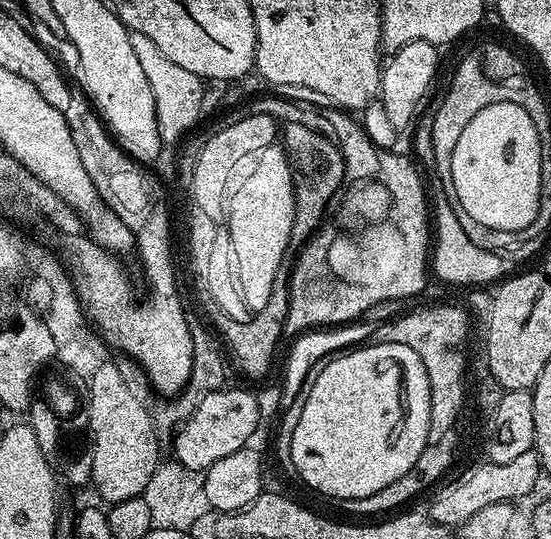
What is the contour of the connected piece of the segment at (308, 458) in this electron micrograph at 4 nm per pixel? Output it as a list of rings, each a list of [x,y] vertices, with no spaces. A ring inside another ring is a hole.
[[[397,340],[390,342],[378,342],[375,346],[362,344],[349,352],[339,353],[334,356],[334,364],[318,380],[314,393],[310,395],[310,401],[306,405],[306,412],[303,414],[302,425],[298,426],[297,434],[294,437],[294,459],[298,463],[302,473],[298,476],[301,484],[311,486],[318,494],[327,494],[330,498],[363,498],[380,492],[380,488],[388,488],[388,484],[401,482],[405,473],[416,464],[417,457],[423,452],[426,444],[430,442],[430,421],[432,420],[432,396],[428,388],[428,372],[424,372],[424,360],[408,348],[408,344],[400,344]]]

